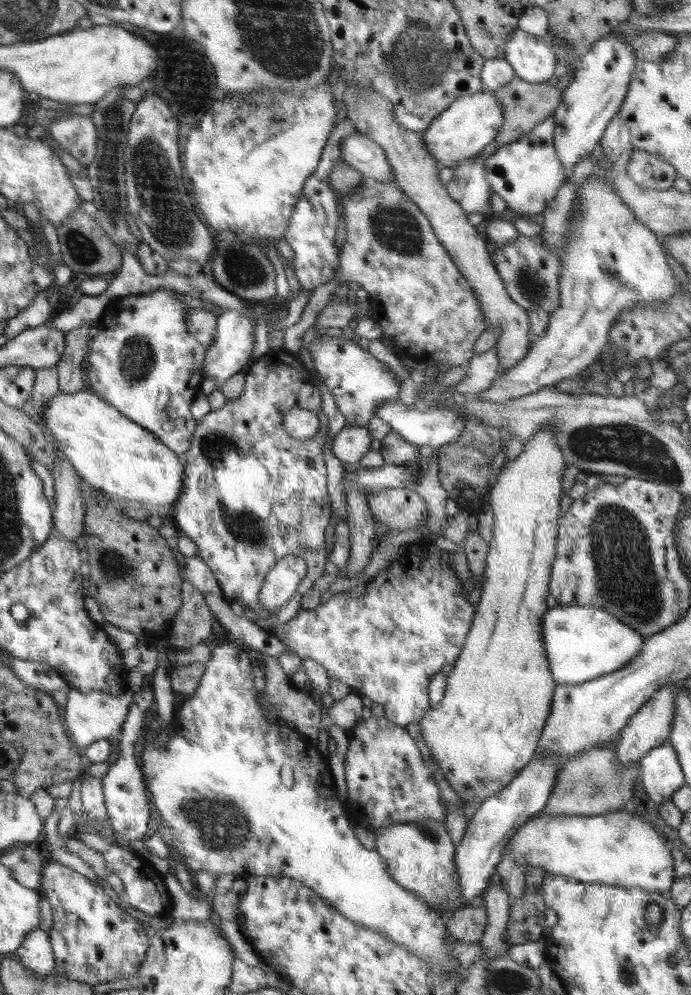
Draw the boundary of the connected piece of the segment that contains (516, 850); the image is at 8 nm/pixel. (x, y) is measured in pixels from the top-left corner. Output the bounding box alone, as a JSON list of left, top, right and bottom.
[502,810,675,891]

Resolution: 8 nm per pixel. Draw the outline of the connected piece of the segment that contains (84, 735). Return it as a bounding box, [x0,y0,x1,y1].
[64,685,134,748]

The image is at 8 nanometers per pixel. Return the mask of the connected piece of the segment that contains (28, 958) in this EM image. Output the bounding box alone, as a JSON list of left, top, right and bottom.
[14,929,55,978]

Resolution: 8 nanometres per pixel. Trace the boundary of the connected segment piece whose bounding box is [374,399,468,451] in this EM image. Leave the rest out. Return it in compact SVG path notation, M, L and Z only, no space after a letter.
M384 400L384 404L380 404L380 408L374 410L374 417L384 419L390 424L393 432L400 434L404 440L411 444L432 447L435 451L440 446L454 443L459 440L462 432L465 432L466 424L454 409L446 408L429 408L424 406L424 403L417 402L415 405L406 406L399 400Z

